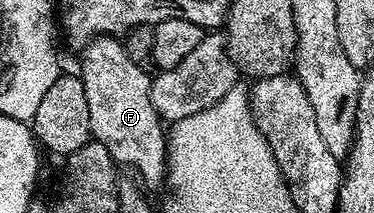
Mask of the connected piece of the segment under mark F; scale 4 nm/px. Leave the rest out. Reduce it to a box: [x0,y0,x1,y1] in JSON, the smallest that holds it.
[79,35,166,188]

